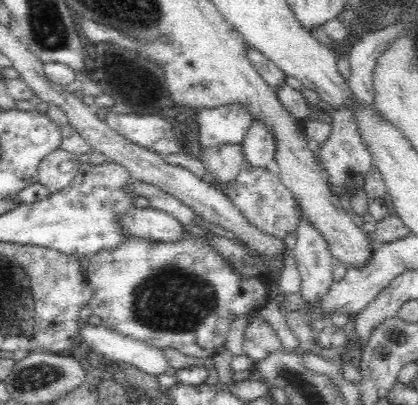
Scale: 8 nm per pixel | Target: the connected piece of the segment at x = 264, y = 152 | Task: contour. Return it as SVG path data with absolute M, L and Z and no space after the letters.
M253 119L241 143L247 161L252 167L267 169L275 158L275 139L271 129L259 119Z

